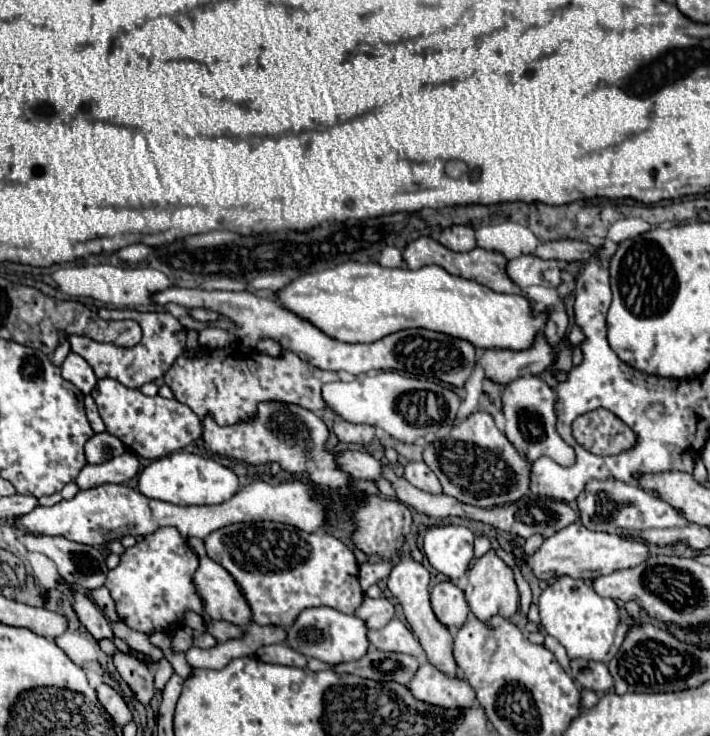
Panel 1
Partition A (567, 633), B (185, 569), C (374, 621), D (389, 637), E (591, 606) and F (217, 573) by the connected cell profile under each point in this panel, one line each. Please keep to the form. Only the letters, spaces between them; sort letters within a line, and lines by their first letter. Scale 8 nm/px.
A E
B
C
D
F

